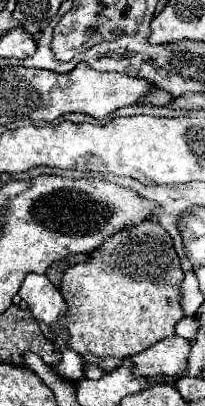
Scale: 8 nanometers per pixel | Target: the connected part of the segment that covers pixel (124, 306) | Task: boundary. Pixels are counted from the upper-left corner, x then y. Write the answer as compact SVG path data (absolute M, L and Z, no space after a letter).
M148 220L116 232L98 250L92 252L88 262L76 264L64 274L60 292L68 302L68 312L60 320L60 326L66 326L70 332L70 348L76 350L84 362L96 362L96 356L114 356L122 360L146 350L164 338L174 336L176 322L184 318L184 312L178 304L182 276L184 272L180 268L180 258L174 250L172 238L158 222Z

